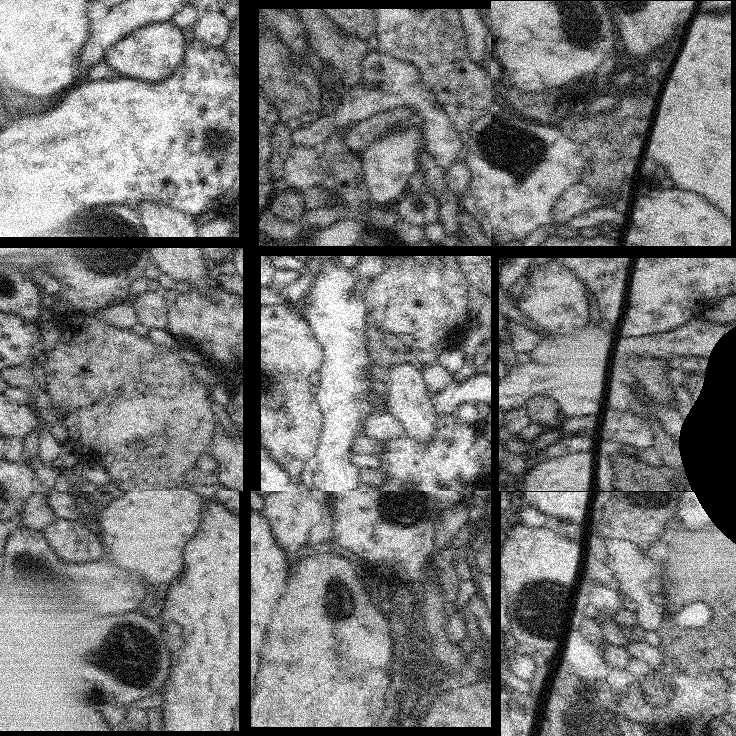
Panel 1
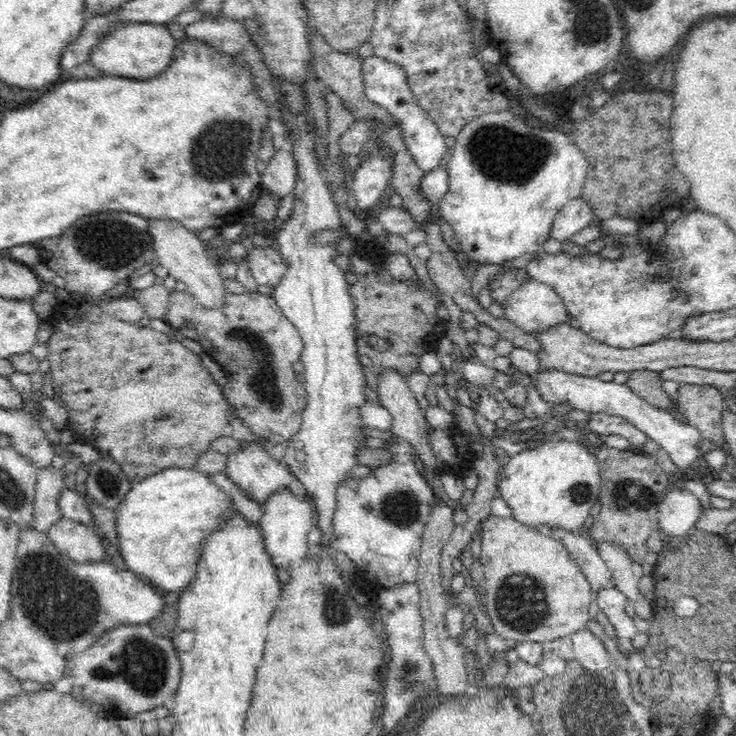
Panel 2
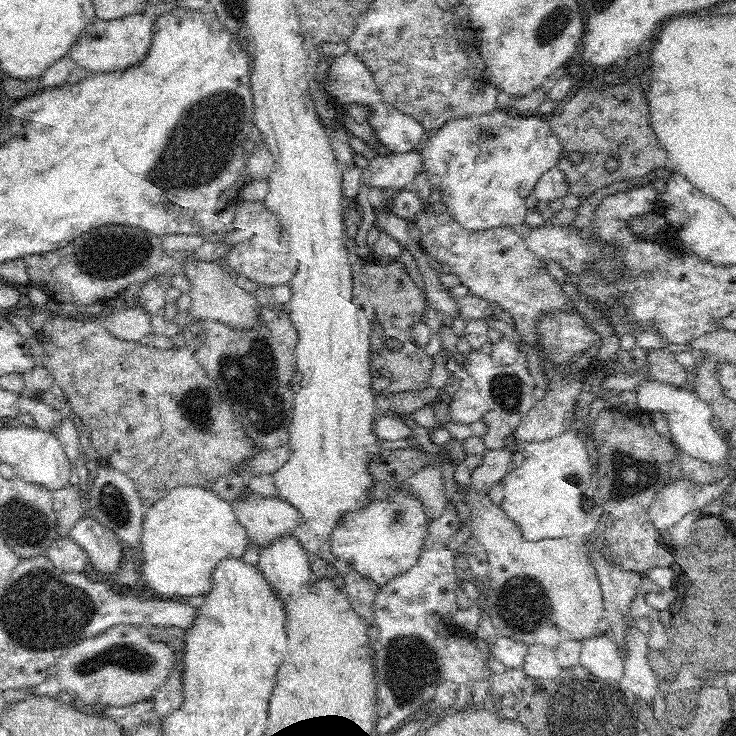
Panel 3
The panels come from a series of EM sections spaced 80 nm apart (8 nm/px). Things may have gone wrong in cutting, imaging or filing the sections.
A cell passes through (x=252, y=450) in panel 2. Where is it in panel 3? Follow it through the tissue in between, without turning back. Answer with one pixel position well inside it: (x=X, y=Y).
(x=264, y=519)

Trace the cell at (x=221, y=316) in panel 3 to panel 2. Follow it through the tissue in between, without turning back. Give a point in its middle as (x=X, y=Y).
(x=183, y=256)

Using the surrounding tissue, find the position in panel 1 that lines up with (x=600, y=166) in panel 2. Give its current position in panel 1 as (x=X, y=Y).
(x=596, y=157)

